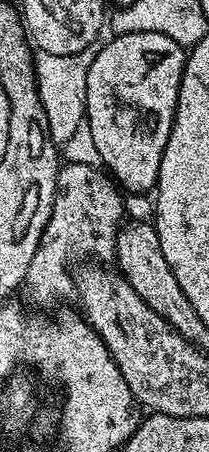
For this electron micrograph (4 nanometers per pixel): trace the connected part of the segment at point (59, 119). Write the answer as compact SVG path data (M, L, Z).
M94 47L81 50L72 56L41 51L34 53L37 86L49 122L49 132L56 145L63 146L66 140L73 139L84 127L87 115L87 79L89 66L96 64L95 54Z

